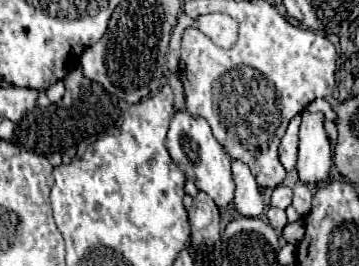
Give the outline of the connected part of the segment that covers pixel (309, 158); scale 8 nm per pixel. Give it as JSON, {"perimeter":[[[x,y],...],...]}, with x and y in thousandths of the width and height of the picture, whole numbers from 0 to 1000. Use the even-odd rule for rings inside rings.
{"perimeter":[[[844,421],[838,504],[833,504],[833,677],[855,699],[883,699],[911,677],[922,639],[922,549],[900,481],[900,429]]]}

